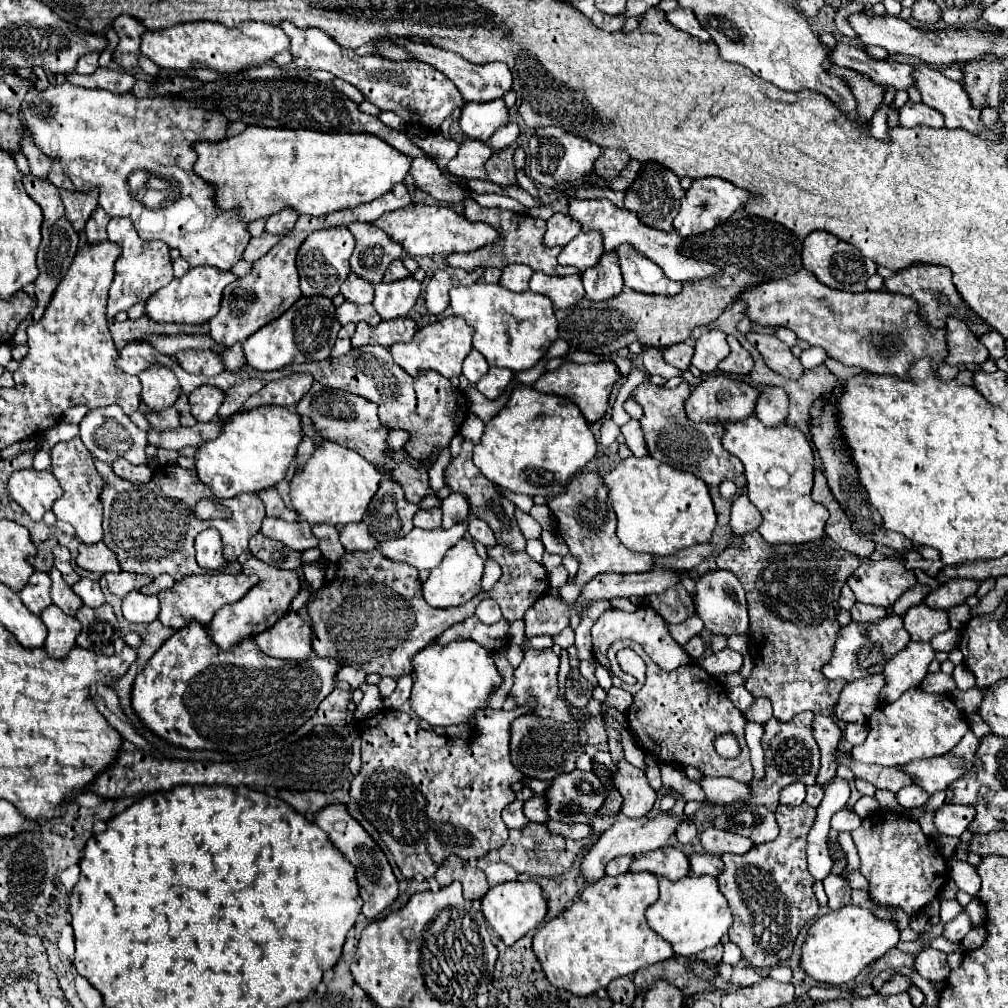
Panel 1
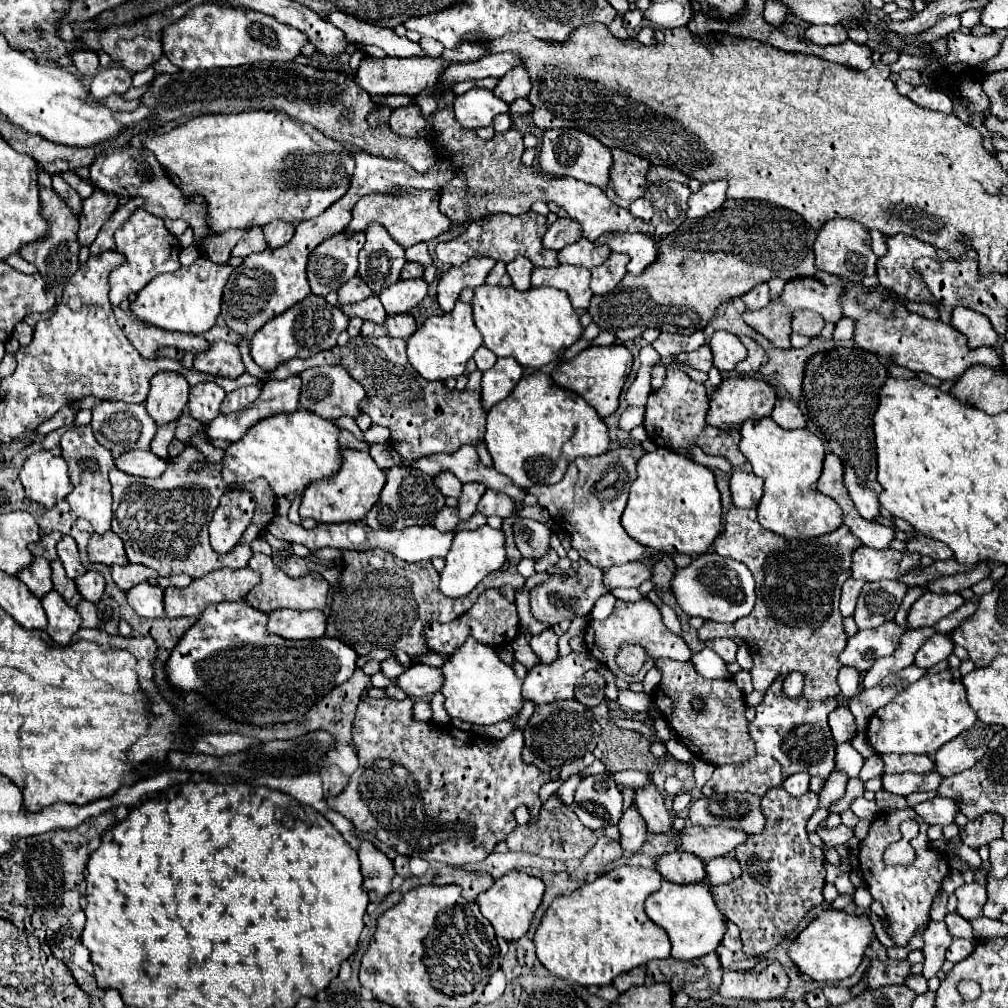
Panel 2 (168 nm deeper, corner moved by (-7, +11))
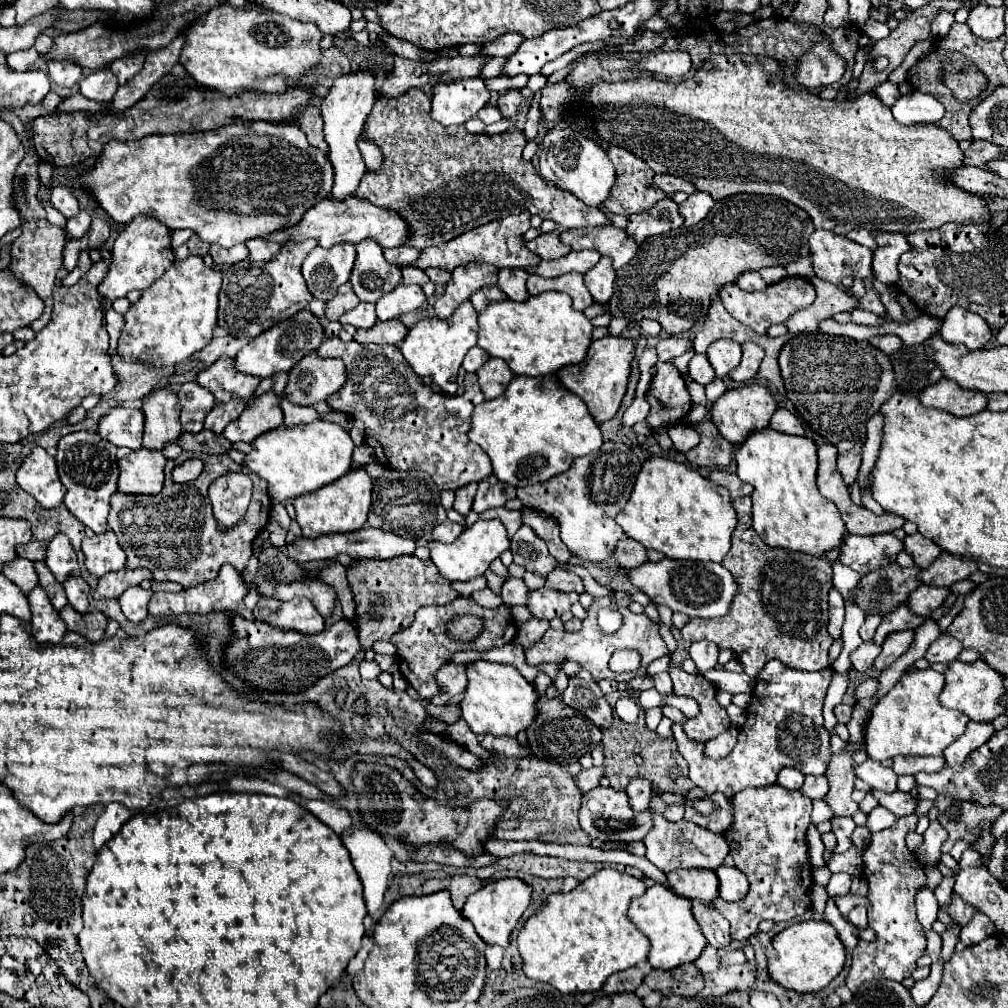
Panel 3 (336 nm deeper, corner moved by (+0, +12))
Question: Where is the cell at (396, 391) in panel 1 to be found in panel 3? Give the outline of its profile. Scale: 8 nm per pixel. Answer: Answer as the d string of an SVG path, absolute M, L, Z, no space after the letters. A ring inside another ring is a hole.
M329 338L319 346L319 356L341 358L345 362L346 382L326 400L327 406L365 424L365 444L375 450L379 464L401 472L423 470L439 490L453 492L471 482L481 482L491 474L489 456L467 438L471 412L483 402L477 374L465 374L465 392L461 396L441 396L413 374L395 346Z

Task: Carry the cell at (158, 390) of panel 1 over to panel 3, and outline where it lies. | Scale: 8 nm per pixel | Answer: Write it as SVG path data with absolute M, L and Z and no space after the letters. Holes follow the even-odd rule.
M159 388L145 398L145 434L143 448L163 450L165 444L175 442L183 428L179 424L179 400L169 388Z

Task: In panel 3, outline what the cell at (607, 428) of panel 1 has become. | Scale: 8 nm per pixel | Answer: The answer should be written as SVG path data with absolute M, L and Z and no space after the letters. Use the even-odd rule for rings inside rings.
M639 396L633 400L633 404L623 414L623 426L633 426L635 422L645 420L647 414L649 414L649 402L643 396Z

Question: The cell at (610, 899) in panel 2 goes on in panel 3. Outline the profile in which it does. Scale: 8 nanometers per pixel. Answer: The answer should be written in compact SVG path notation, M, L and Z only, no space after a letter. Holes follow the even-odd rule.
M605 868L567 894L551 894L517 936L525 976L551 984L561 994L597 992L613 972L645 962L649 940L627 920L631 898L645 890L643 880Z

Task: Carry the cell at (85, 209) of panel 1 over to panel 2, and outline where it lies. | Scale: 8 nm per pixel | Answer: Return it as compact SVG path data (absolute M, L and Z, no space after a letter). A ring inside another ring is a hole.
M94 191L88 199L82 201L82 211L78 215L78 221L80 221L78 241L80 241L80 245L90 245L96 239L100 227L112 215L116 205L118 205L118 197L112 193L108 195L104 191Z

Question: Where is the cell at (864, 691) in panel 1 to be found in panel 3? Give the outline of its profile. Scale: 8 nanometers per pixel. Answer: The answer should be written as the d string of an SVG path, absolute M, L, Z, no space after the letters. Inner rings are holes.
M903 630L903 632L893 632L893 634L889 634L887 638L885 638L885 642L883 642L883 650L881 650L881 654L877 656L877 660L875 660L875 670L885 670L887 666L891 666L907 648L909 648L909 644L913 642L913 636L915 636L915 632L913 630Z

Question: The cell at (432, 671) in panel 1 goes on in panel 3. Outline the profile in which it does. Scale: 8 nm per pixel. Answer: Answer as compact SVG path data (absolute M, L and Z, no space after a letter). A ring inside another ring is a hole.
M477 660L467 666L469 684L465 690L465 700L461 702L463 720L471 726L475 734L493 734L517 738L519 732L525 732L537 718L537 692L533 682L525 680L517 668L509 664L497 664L487 660Z

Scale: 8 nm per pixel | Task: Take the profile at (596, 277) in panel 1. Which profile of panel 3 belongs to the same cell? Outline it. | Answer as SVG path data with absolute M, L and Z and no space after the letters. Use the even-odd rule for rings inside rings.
M605 256L585 274L585 286L595 302L607 302L613 296L613 282L615 270L611 266L611 258Z

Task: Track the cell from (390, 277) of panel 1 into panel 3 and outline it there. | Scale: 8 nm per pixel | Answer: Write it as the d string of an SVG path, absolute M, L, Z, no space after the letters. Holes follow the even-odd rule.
M413 266L403 268L403 284L417 284L417 286L423 286L423 284L427 284L427 282L429 282L429 278L427 278L427 274L425 274L423 270L413 268Z

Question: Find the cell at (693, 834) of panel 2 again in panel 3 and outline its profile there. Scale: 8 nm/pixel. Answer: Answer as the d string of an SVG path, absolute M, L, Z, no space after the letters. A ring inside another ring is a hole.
M653 812L653 828L645 836L643 844L647 846L645 858L649 862L653 862L657 868L661 868L665 874L671 870L677 870L677 868L717 870L729 854L729 846L719 834L713 834L711 830L705 830L705 828L701 828L693 822L687 822L687 820L669 822L657 812Z

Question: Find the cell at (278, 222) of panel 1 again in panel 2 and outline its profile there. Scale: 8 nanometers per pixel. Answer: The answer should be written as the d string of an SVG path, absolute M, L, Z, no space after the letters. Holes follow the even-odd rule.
M272 221L268 223L268 227L264 227L264 237L268 241L270 249L276 249L280 245L286 245L294 235L294 225L292 223L284 223L284 221Z

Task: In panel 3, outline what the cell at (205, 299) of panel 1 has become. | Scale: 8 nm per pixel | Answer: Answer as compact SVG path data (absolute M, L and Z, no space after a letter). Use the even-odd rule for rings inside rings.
M187 256L175 262L151 288L143 290L139 302L131 304L125 314L125 326L121 330L117 354L125 362L137 362L145 366L175 366L195 352L203 350L217 326L221 272L203 264L201 256Z

